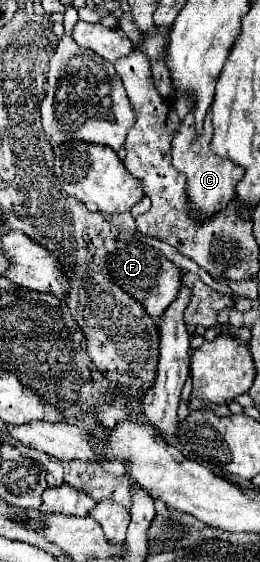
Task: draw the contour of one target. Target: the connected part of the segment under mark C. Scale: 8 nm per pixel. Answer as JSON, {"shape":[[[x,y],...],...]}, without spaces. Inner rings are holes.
{"shape":[[[189,112],[177,136],[173,138],[173,166],[187,174],[187,194],[189,194],[189,208],[197,212],[199,218],[209,218],[221,208],[225,208],[235,198],[235,186],[243,178],[243,168],[233,164],[227,158],[219,158],[211,152],[211,138],[213,138],[213,126],[209,118],[203,124],[203,132],[195,132],[195,116]]]}

